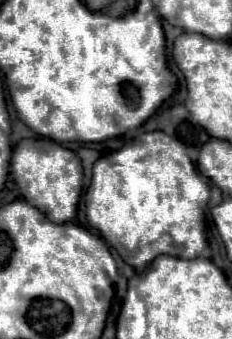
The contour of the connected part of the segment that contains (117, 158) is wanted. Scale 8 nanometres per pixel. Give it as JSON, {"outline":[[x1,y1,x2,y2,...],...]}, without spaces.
{"outline":[[163,131,143,133,119,151,102,156,93,165,93,179,85,193,87,221,95,227,107,245,111,245,121,259,135,271,143,271,157,255,173,255,179,259,195,259,207,246,203,235,205,207,209,201,209,183,193,167,187,149,181,141]]}

